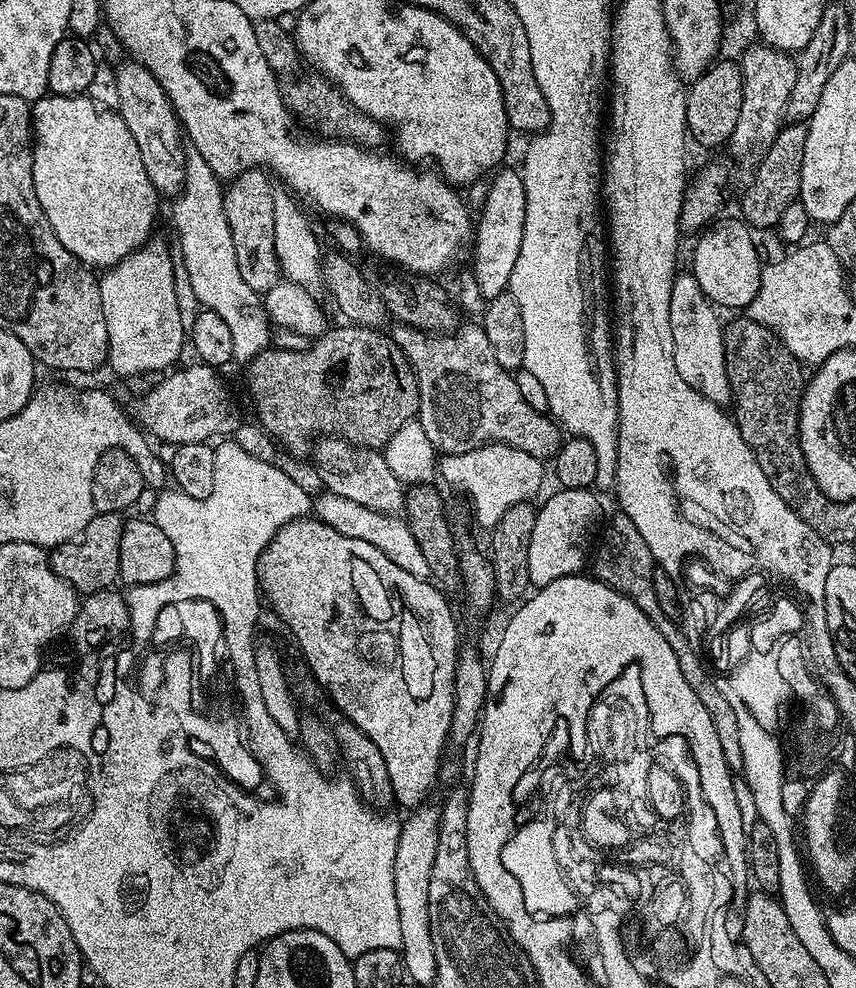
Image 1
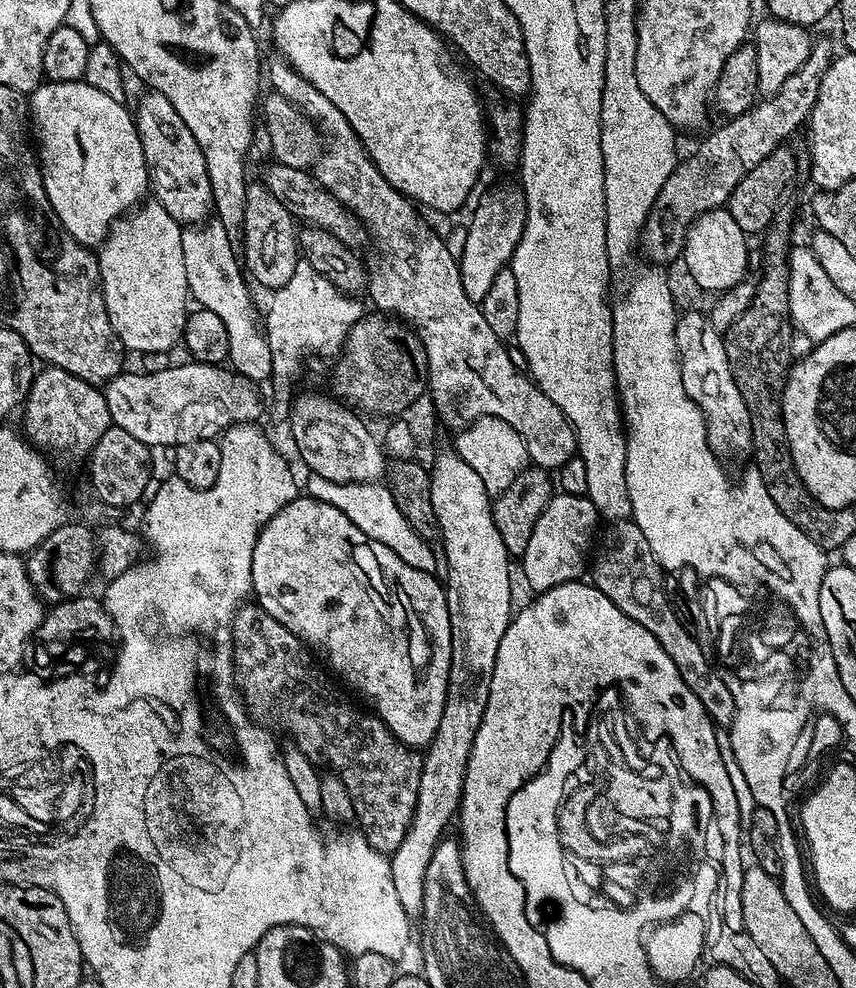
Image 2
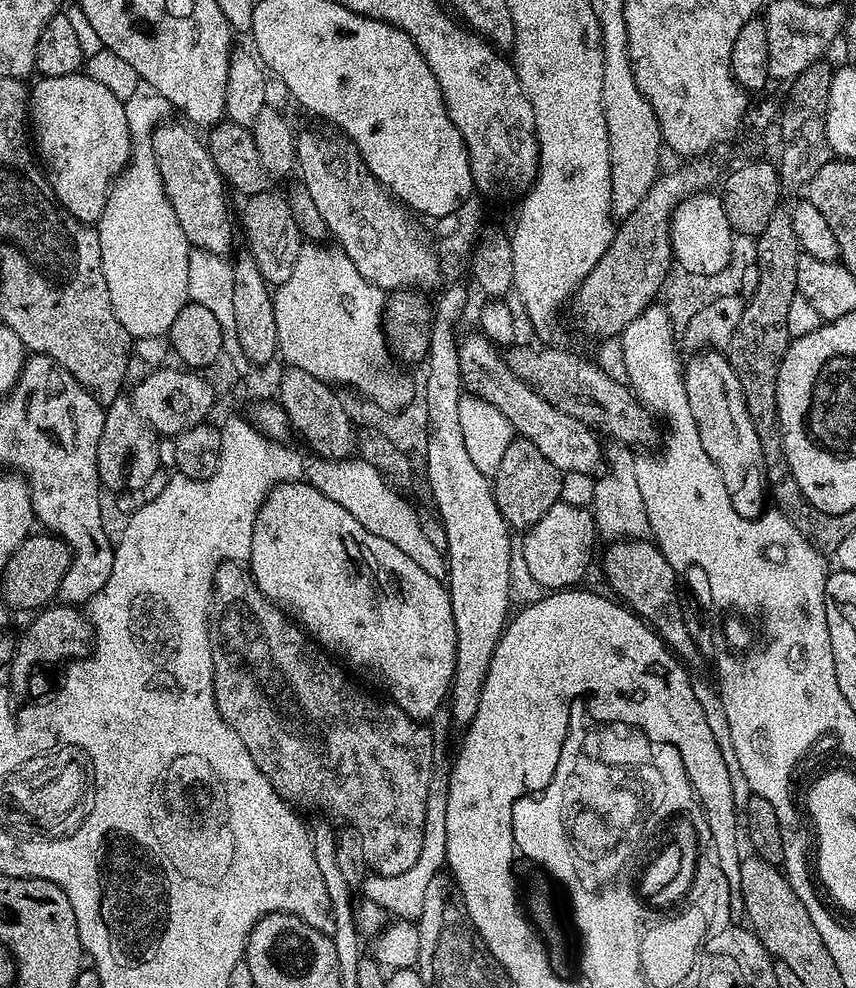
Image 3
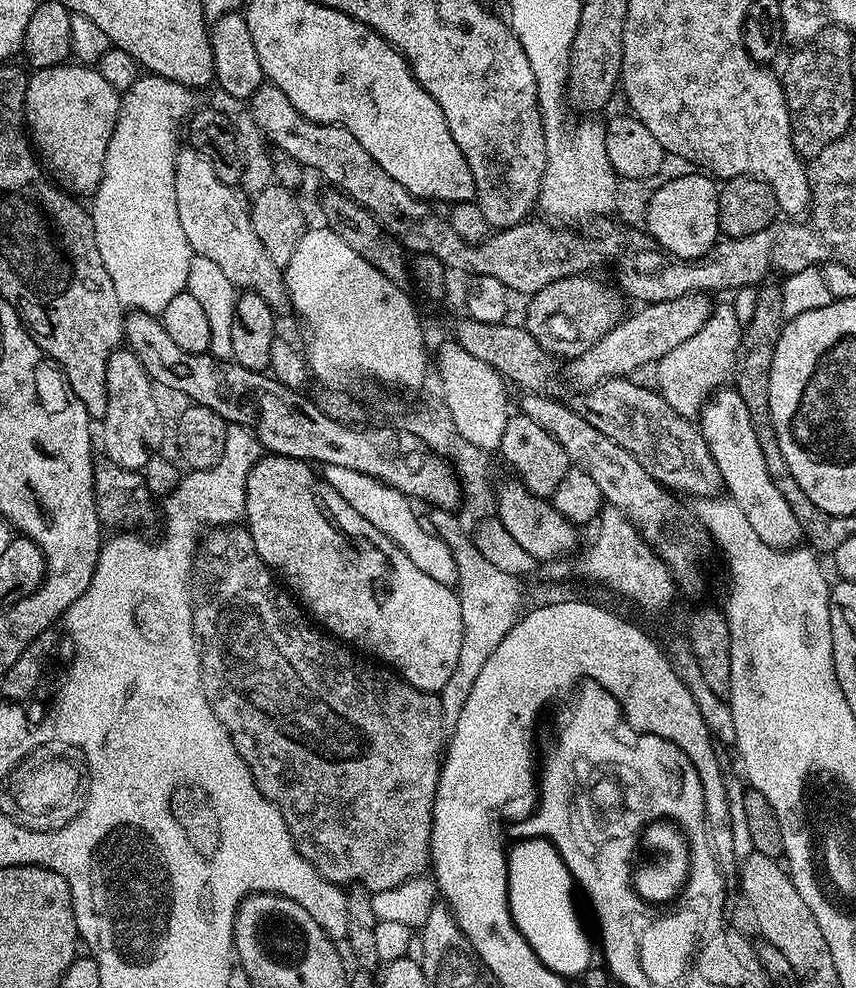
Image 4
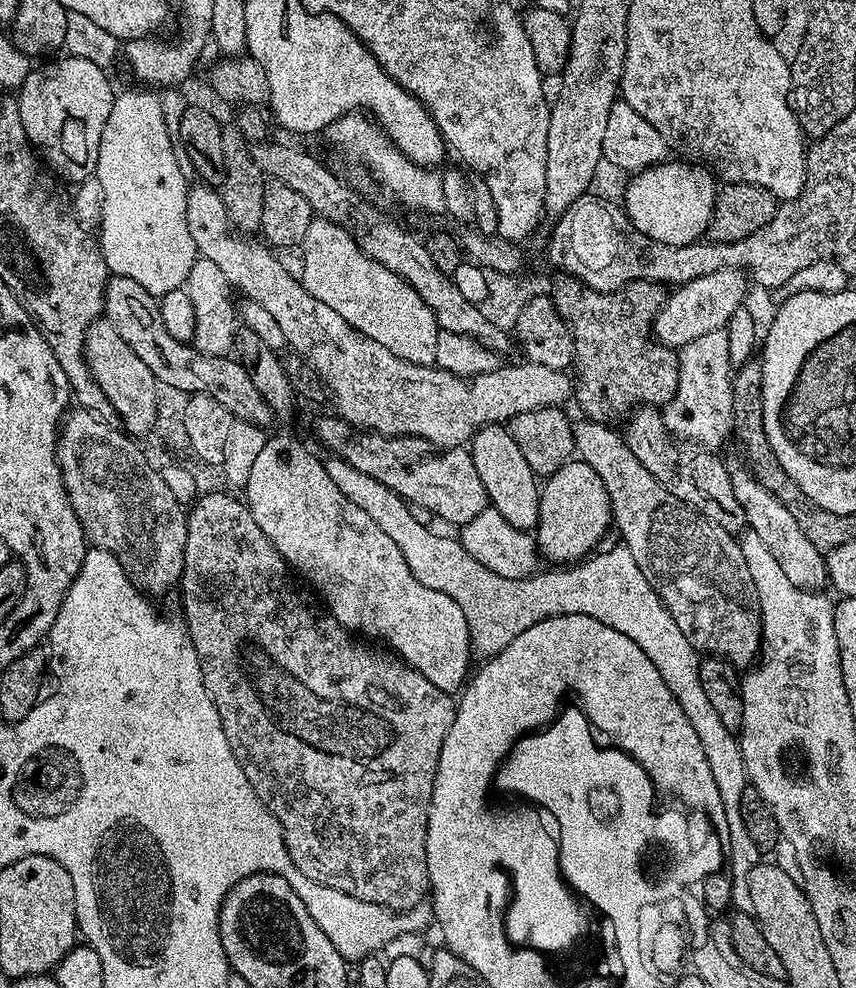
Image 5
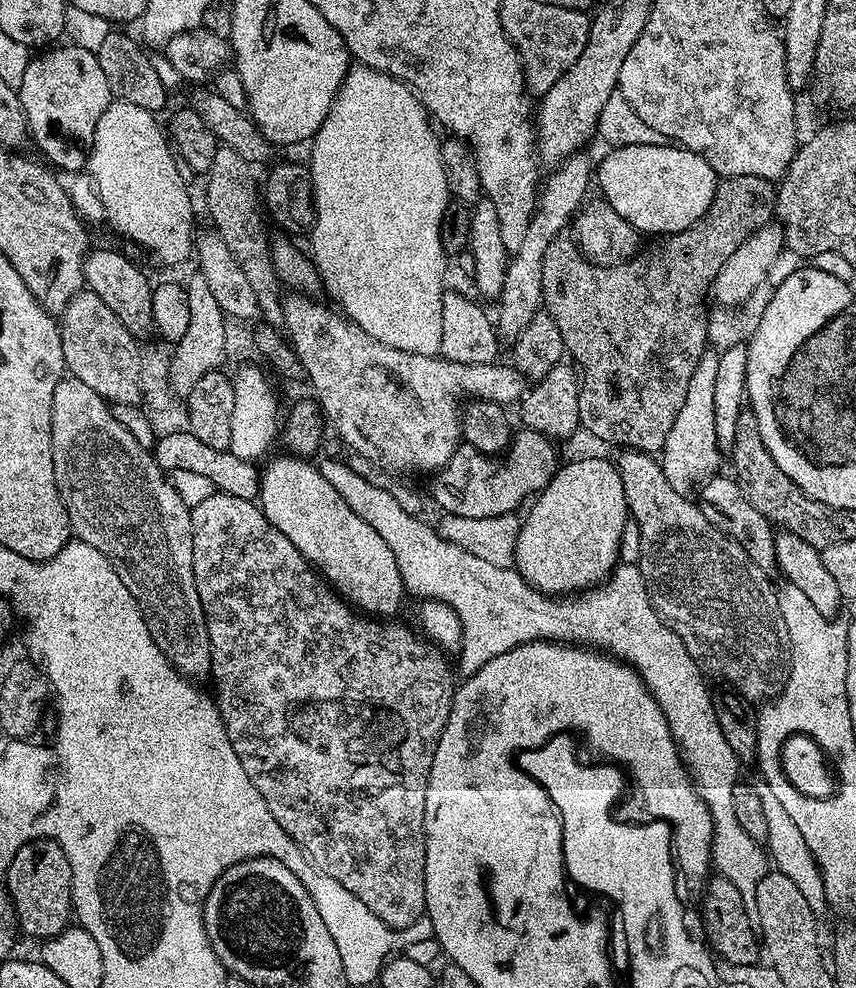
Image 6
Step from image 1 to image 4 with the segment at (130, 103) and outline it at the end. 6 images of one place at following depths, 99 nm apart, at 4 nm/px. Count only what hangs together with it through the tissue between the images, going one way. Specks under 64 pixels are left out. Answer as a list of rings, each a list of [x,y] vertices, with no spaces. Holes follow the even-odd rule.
[[[190,146],[177,151],[174,162],[174,198],[178,202],[178,222],[182,222],[182,230],[186,234],[186,242],[190,242],[193,253],[202,258],[210,258],[222,269],[222,274],[230,278],[230,282],[238,289],[258,294],[273,310],[289,303],[288,292],[284,289],[284,273],[274,262],[270,262],[270,254],[262,250],[262,242],[258,242],[258,234],[254,234],[254,226],[248,217],[249,209],[240,201],[241,193],[233,185],[222,182],[214,174],[210,162],[198,154]]]

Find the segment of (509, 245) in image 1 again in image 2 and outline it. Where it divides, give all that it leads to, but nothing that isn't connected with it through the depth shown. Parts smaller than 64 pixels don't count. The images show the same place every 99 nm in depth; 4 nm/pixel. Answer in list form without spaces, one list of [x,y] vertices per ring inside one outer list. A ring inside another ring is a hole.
[[[517,183],[502,184],[479,200],[468,224],[462,250],[458,254],[463,290],[471,301],[483,301],[494,278],[509,265],[524,233],[525,218],[524,189]]]

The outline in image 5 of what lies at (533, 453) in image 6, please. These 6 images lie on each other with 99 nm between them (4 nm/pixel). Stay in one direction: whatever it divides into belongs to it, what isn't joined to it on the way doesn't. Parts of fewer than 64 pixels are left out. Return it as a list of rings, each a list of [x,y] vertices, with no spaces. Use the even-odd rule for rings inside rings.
[[[335,414],[324,416],[316,424],[316,436],[329,448],[333,457],[354,466],[354,470],[362,470],[362,474],[370,474],[370,478],[378,478],[382,486],[390,486],[402,499],[409,504],[418,503],[426,506],[437,521],[445,520],[448,524],[461,526],[477,518],[484,508],[489,507],[488,495],[482,486],[482,478],[478,478],[478,470],[474,470],[471,451],[467,447],[450,448],[441,451],[436,456],[428,456],[430,446],[417,436],[383,436],[377,432],[366,432],[341,420]]]

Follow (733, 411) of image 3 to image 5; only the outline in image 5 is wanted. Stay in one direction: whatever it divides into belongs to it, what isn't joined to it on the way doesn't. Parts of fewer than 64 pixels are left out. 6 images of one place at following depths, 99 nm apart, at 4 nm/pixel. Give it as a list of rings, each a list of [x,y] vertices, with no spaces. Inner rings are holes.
[[[729,463],[728,473],[734,486],[734,496],[738,498],[738,504],[744,511],[745,525],[751,532],[758,534],[758,538],[762,538],[766,550],[774,554],[778,566],[782,566],[786,578],[790,578],[796,588],[804,588],[808,592],[827,589],[829,583],[825,553],[820,552],[814,542],[806,538],[806,534],[802,534],[802,526],[798,526],[794,514],[790,514],[790,510],[786,510],[786,506],[782,506],[782,502],[778,502],[778,498],[774,498],[774,494],[770,494],[770,490],[766,490],[766,486],[762,486],[762,482],[754,478],[747,463],[739,463]]]

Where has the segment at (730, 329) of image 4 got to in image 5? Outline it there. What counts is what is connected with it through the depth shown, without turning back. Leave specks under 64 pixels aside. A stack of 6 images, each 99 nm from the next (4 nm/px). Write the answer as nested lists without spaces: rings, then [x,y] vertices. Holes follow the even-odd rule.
[[[725,329],[702,334],[679,351],[679,376],[674,398],[663,405],[661,416],[669,433],[681,441],[690,441],[713,450],[731,437],[733,424],[732,378],[728,336]]]

